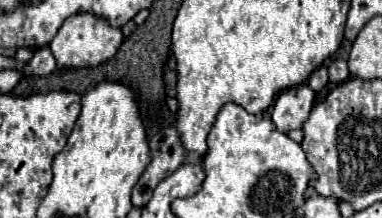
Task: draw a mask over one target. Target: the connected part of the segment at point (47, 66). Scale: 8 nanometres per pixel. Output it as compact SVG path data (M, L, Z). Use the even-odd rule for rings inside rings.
M45 47L45 49L35 51L35 55L33 55L33 57L31 57L31 61L21 69L21 73L23 73L23 75L41 77L41 75L49 75L49 73L53 73L53 71L55 71L55 67L57 67L55 57L53 57L51 49L49 49L49 47Z

